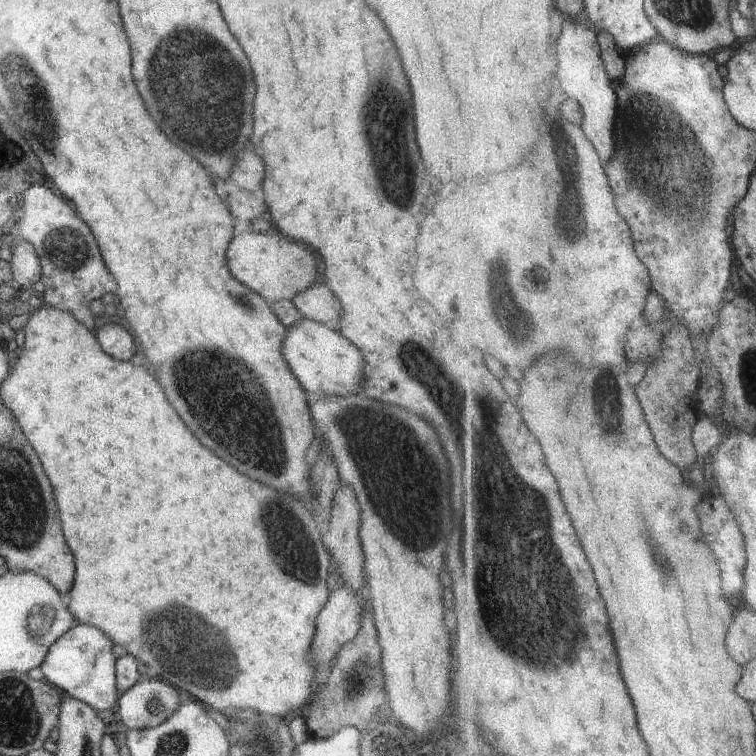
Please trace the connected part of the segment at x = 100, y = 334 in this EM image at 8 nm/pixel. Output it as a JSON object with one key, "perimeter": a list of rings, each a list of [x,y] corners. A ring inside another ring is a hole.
{"perimeter":[[[101,321],[96,327],[95,336],[102,350],[116,360],[129,361],[136,352],[133,337],[120,324]]]}

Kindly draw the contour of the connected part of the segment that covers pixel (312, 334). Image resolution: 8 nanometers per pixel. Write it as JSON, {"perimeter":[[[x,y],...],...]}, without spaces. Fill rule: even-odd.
{"perimeter":[[[302,318],[298,324],[286,326],[280,352],[300,386],[304,386],[311,396],[348,396],[362,390],[366,360],[350,340],[328,325]]]}

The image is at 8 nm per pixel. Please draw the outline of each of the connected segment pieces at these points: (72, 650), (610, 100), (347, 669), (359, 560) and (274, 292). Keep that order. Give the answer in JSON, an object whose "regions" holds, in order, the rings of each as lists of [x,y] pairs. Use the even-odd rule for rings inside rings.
{"regions":[[[[77,623],[64,634],[45,655],[40,668],[44,681],[52,684],[62,694],[86,704],[96,713],[106,712],[116,706],[122,692],[117,688],[116,656],[112,652],[113,640],[101,629]]],[[[568,22],[560,38],[558,54],[560,54],[558,76],[562,78],[566,92],[572,96],[572,99],[578,98],[578,102],[582,104],[585,111],[583,129],[599,154],[602,154],[602,160],[610,160],[616,150],[614,126],[616,126],[616,114],[618,114],[618,94],[608,76],[608,70],[602,58],[602,48],[598,42],[598,34],[588,24]]],[[[369,606],[361,619],[358,635],[337,653],[326,684],[315,685],[308,704],[303,708],[302,714],[309,733],[308,739],[333,736],[345,725],[365,732],[379,721],[374,716],[374,712],[384,702],[386,702],[386,690],[384,690],[384,676],[380,666],[380,644]]],[[[346,484],[339,485],[338,492],[334,494],[334,500],[332,500],[332,512],[330,512],[328,525],[323,532],[321,540],[332,561],[336,562],[338,568],[342,571],[341,578],[345,584],[359,593],[368,602],[371,594],[368,592],[366,584],[364,584],[365,555],[363,554],[359,538],[360,522],[361,512],[354,490],[350,486],[346,486]]],[[[276,232],[241,233],[228,246],[228,266],[234,278],[244,282],[246,288],[254,290],[266,302],[292,300],[298,292],[306,290],[318,278],[316,256],[300,242],[276,236]]]]}

